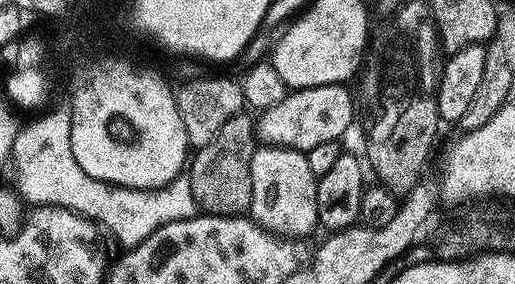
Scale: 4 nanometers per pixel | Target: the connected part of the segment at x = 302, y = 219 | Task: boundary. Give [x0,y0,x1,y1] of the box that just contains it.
[249,145,319,240]

